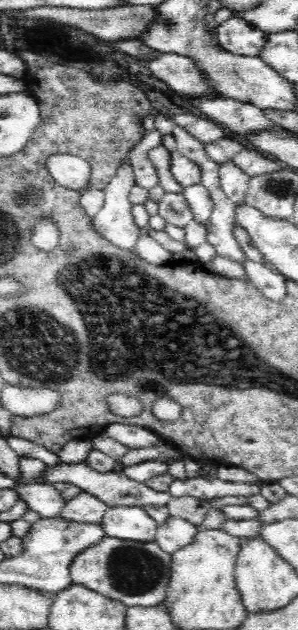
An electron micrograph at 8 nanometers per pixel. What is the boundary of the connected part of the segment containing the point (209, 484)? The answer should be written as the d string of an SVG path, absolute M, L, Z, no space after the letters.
M203 477L197 478L184 478L175 479L169 487L169 494L171 497L190 497L198 499L214 499L225 495L236 495L236 497L250 497L259 493L262 482L254 483L238 483L235 481L224 481L223 479L216 478L212 481L204 479Z

